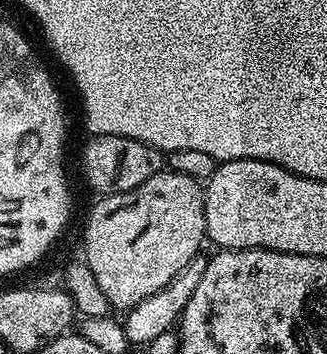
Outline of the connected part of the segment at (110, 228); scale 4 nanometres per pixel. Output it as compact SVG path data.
M164 169L149 177L149 181L137 185L137 189L105 195L95 201L99 203L92 205L83 231L83 257L112 308L126 309L137 305L137 301L145 301L145 297L153 297L153 293L161 293L189 261L197 258L199 246L207 239L203 188L204 184L198 179Z

